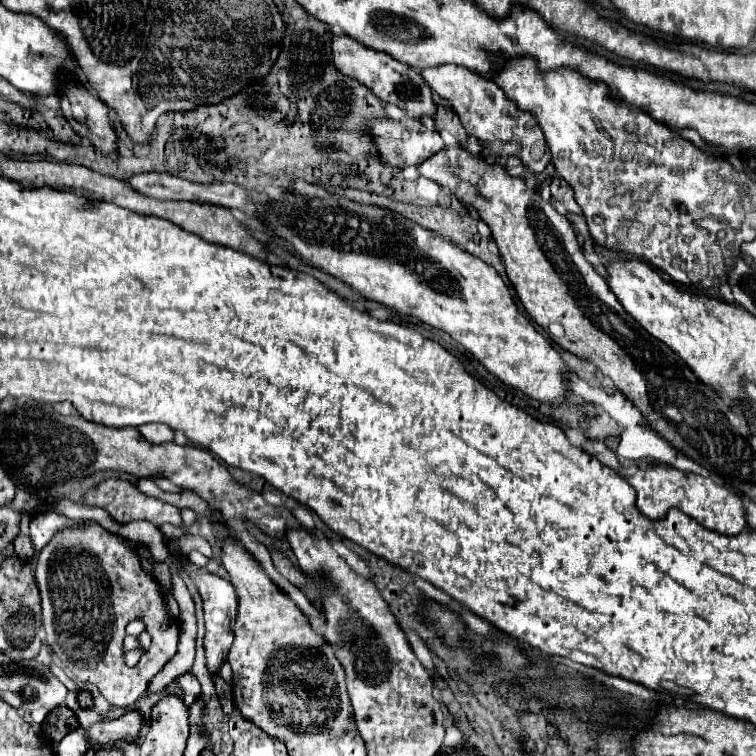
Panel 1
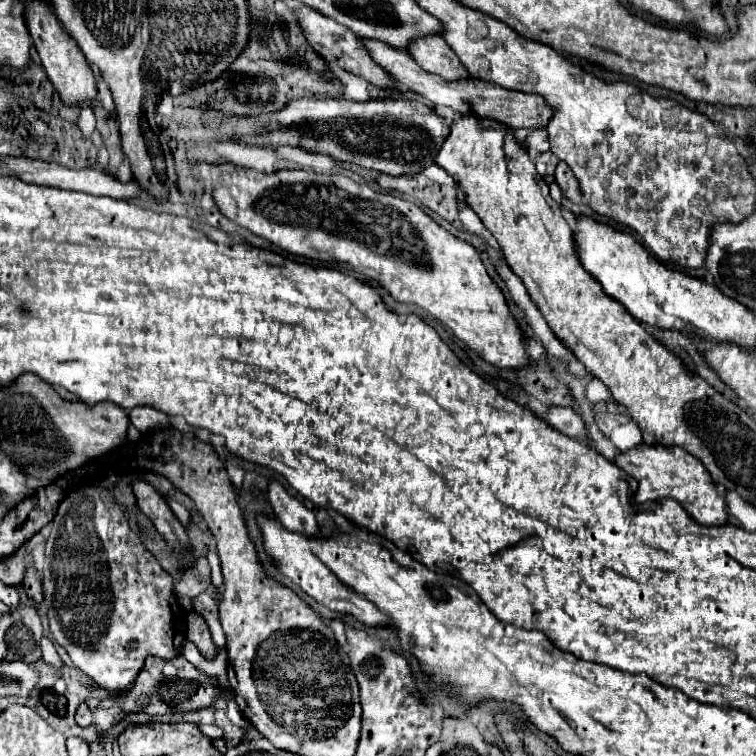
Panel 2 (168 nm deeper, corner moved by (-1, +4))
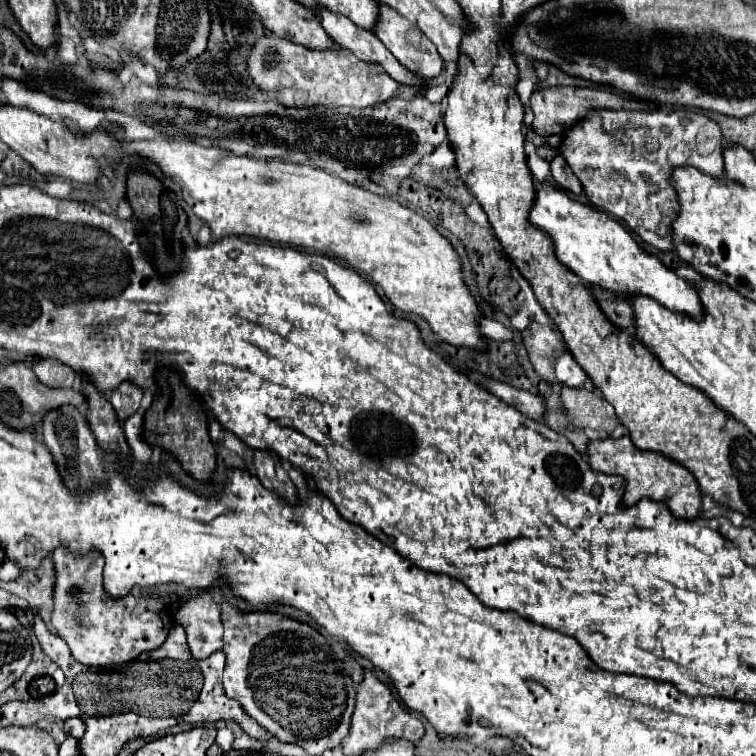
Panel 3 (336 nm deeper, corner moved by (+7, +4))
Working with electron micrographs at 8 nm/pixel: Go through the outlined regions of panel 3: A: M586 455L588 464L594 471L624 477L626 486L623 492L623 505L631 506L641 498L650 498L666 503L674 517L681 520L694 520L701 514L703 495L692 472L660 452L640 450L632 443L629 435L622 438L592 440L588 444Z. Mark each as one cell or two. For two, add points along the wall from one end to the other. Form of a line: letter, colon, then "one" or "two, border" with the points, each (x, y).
A: one

